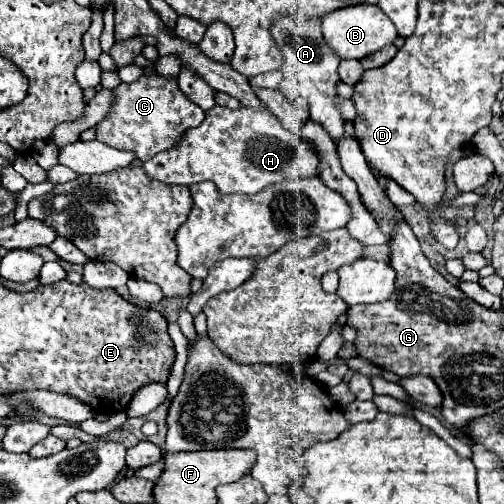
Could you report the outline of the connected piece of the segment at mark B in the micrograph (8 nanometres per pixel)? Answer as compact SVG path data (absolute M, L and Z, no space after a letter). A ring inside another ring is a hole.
M358 4L358 6L348 6L344 10L330 12L322 20L322 34L324 34L324 40L328 40L328 46L338 54L340 60L350 60L350 58L362 60L390 46L398 36L392 20L380 10L380 6L372 6L372 4Z

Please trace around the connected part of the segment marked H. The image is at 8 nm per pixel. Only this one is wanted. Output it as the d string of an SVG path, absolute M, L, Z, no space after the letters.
M244 106L238 110L214 108L208 112L206 122L186 132L178 146L144 162L144 170L150 178L164 184L190 186L210 180L224 194L256 194L286 178L318 174L318 154L308 142L284 130L280 120L270 112L256 112Z

